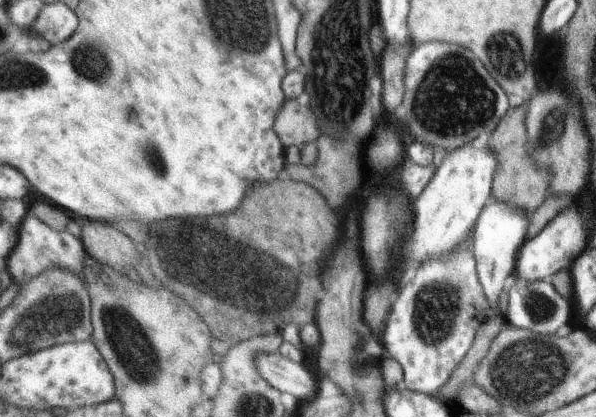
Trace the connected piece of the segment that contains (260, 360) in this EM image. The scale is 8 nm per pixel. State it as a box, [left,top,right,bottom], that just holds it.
[256,352,316,401]

